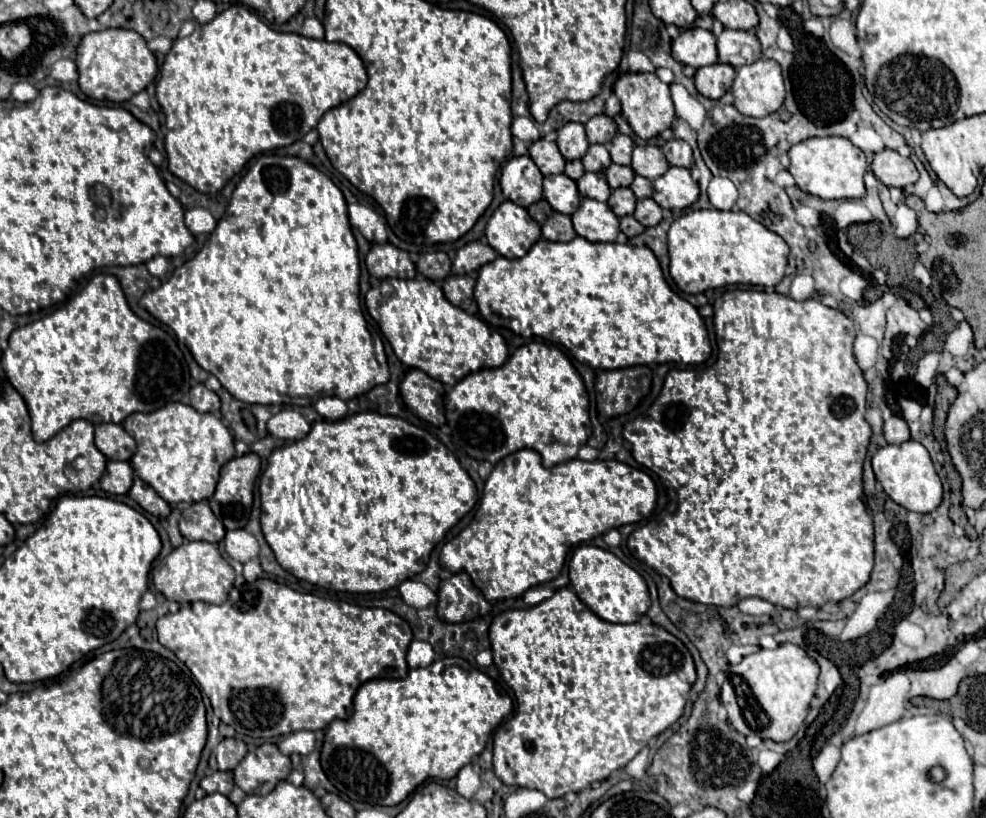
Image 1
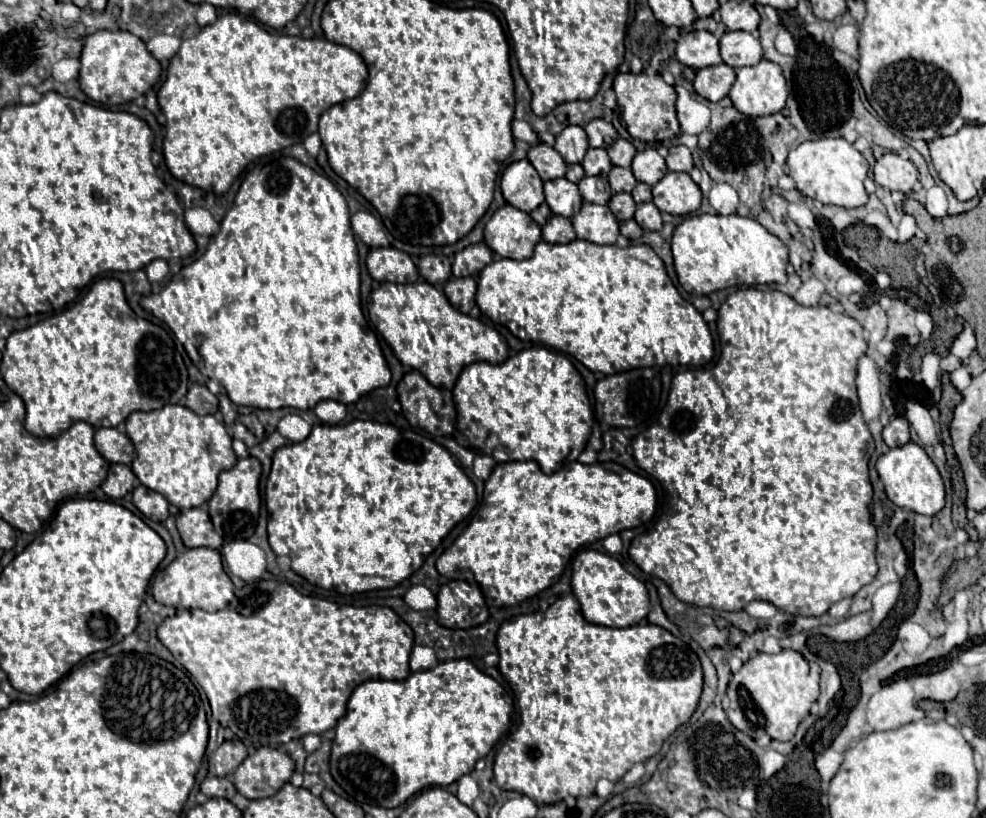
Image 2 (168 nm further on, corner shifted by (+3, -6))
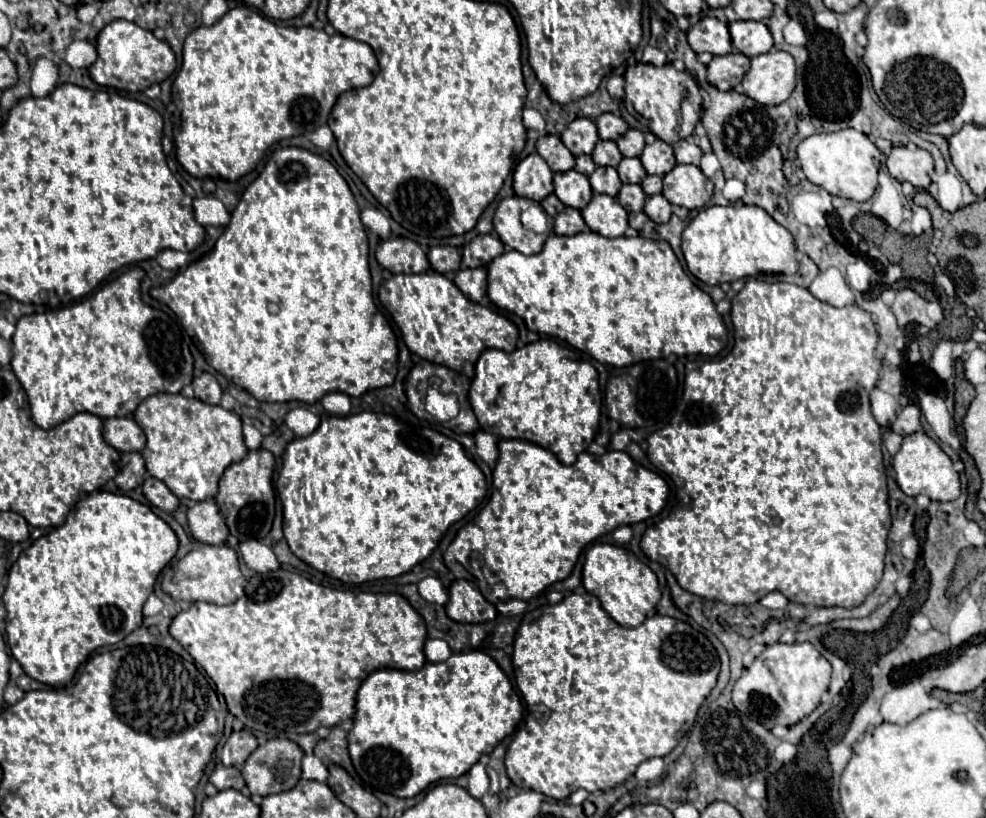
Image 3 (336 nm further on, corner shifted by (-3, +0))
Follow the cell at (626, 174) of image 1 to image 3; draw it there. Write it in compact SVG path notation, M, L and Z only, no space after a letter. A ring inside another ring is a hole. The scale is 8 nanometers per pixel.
M622 158L622 162L618 164L616 170L624 184L640 184L648 176L640 158Z

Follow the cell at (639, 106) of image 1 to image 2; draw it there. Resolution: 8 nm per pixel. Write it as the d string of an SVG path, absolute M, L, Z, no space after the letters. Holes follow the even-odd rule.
M640 72L640 74L618 74L614 78L616 102L620 106L622 120L626 122L626 130L632 138L640 142L662 142L678 136L680 126L676 120L676 90L668 86L660 74Z

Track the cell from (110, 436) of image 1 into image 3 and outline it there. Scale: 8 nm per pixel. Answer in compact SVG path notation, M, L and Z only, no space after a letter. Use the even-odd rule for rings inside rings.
M106 418L104 440L118 452L140 452L146 444L146 436L134 418Z

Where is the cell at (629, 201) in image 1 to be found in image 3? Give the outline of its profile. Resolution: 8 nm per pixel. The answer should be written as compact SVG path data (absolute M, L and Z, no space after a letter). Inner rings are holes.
M624 184L622 190L618 192L618 200L628 212L640 212L644 208L646 194L638 184Z

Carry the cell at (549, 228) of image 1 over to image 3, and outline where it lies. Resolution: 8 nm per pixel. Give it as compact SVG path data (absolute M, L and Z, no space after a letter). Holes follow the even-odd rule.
M564 208L556 218L554 218L554 232L560 236L572 236L586 232L588 226L576 208Z

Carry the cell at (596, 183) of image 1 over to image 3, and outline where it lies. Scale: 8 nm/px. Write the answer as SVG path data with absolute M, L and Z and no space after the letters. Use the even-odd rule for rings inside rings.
M600 166L594 174L588 176L590 178L590 184L592 184L592 190L598 192L598 194L608 194L608 196L616 196L620 192L620 178L618 178L618 172L616 168L612 166Z

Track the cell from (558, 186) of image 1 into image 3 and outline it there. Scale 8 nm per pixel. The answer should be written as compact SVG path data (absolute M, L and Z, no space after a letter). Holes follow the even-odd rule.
M568 170L568 172L556 172L554 174L554 194L570 208L584 210L588 202L592 200L592 188L588 182L588 176Z

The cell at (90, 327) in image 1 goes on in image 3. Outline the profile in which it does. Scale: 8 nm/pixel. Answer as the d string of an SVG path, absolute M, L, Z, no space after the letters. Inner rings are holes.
M132 268L128 272L124 272L122 276L114 278L114 280L108 280L104 282L92 296L84 298L84 300L78 300L70 306L64 306L64 308L56 308L56 310L50 310L50 312L44 312L44 314L30 314L30 316L22 316L16 324L16 332L12 336L12 370L16 374L16 378L20 380L20 384L24 386L26 394L28 394L28 402L30 402L30 412L32 412L32 420L44 428L44 430L50 430L62 422L66 422L70 416L78 414L78 412L90 412L90 414L96 414L100 418L114 418L114 416L130 416L138 404L142 400L146 400L148 396L152 394L162 394L162 392L180 392L186 384L192 382L192 354L190 354L190 348L184 340L184 330L182 326L178 328L178 324L168 316L164 314L162 310L154 310L150 308L148 304L142 302L142 296L140 296L140 282L144 278L144 270L142 268Z

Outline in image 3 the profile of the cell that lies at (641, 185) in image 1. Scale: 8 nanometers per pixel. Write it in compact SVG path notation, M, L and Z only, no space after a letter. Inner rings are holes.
M646 176L642 182L642 190L652 196L652 194L660 194L662 192L662 178L660 176Z

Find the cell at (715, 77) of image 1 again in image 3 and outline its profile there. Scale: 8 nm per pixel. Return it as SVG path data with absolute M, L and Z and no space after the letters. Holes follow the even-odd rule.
M740 52L714 56L714 60L708 64L708 82L718 90L732 90L736 84L742 82L748 66L750 58Z

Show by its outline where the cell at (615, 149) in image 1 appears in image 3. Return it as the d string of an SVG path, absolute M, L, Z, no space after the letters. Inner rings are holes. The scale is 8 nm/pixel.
M630 128L624 134L624 138L620 138L616 144L618 144L622 156L640 156L642 150L644 150L644 146L646 146L642 132L640 130L634 130L634 128Z

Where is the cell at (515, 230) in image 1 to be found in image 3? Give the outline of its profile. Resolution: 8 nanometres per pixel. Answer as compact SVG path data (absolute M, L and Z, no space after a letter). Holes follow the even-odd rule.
M512 196L504 198L494 214L494 230L498 232L500 240L506 248L518 250L522 254L538 254L546 242L546 238L552 234L552 218L548 220L548 230L542 234L536 234L532 230L526 230L520 222L520 214L524 208L528 208L532 200Z

